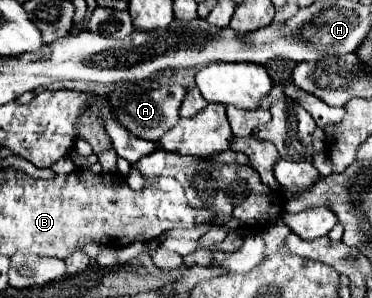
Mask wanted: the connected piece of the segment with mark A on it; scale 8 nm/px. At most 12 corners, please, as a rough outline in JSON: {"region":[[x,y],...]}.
{"region":[[115,88],[111,116],[133,136],[157,140],[177,124],[187,90]]}

